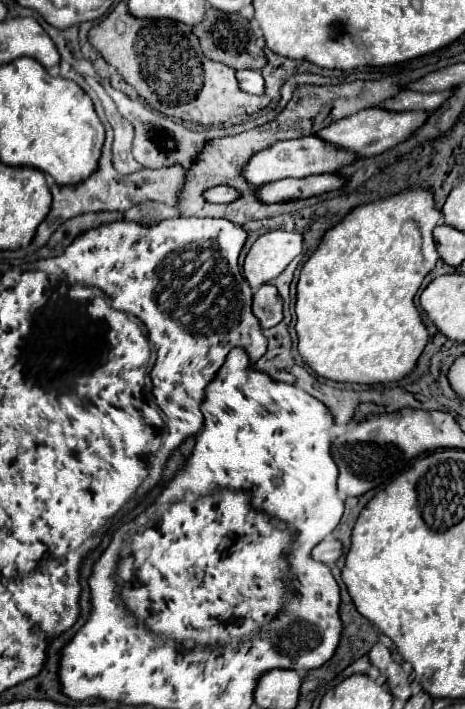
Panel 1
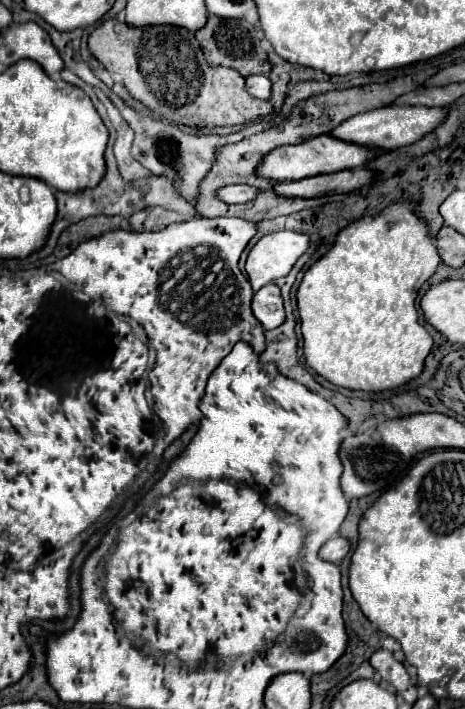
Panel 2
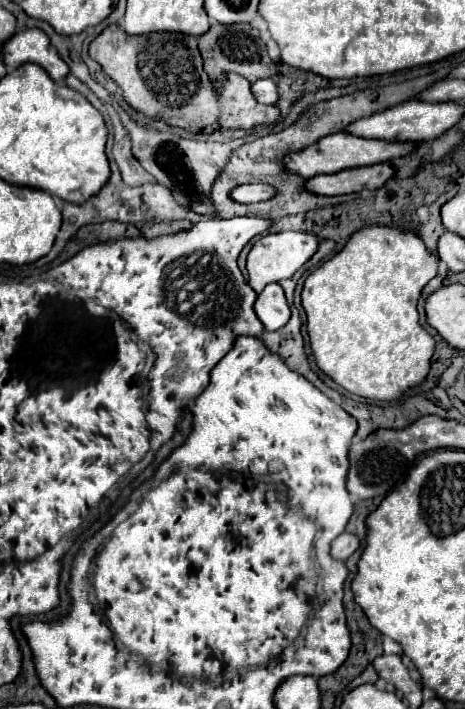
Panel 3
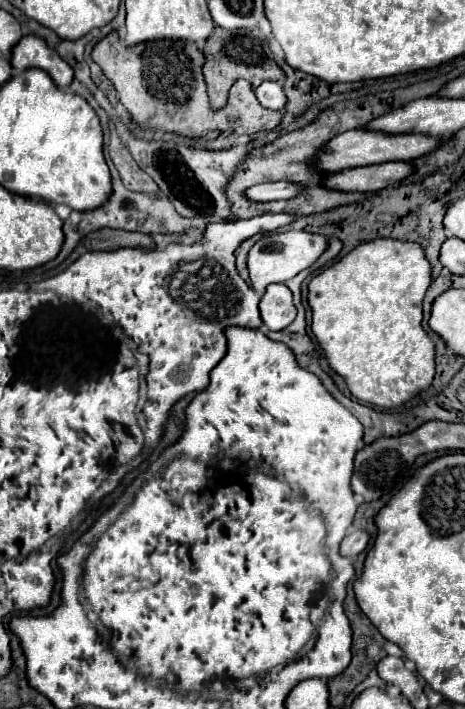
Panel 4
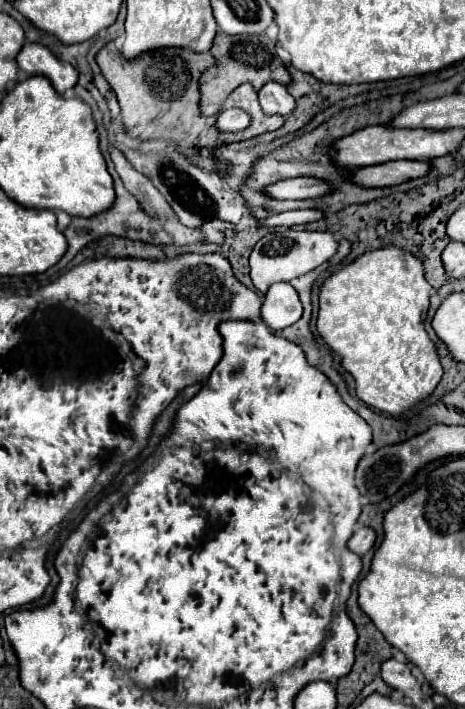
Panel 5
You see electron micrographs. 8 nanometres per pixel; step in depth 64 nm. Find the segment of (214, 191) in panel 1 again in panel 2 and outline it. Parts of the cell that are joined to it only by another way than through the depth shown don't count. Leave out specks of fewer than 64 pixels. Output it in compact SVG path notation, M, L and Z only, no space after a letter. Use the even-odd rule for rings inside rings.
M238 184L238 186L222 186L222 190L218 192L218 198L222 200L222 202L248 202L248 200L252 200L256 196L256 190L254 188L250 188L250 186L242 186L242 184Z

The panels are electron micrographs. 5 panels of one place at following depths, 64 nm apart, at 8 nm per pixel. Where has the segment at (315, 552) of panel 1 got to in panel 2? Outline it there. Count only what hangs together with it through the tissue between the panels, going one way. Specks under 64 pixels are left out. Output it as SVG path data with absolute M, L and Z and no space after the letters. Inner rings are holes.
M334 536L320 548L320 558L328 560L328 562L340 562L348 554L348 548L350 548L350 544L346 538Z

